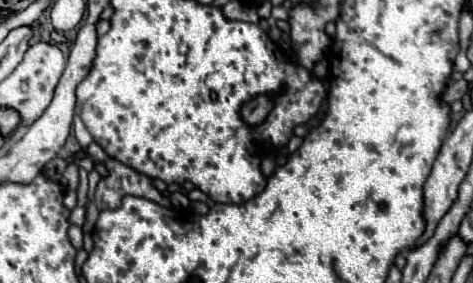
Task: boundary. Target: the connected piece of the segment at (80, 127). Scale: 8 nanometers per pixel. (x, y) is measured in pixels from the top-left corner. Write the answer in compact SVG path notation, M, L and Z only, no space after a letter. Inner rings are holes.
M75 116L75 120L73 120L73 130L75 130L75 136L77 136L77 140L79 140L79 144L83 146L83 150L93 142L93 136L89 134L89 130L85 128L85 124L83 124L83 120L79 118L79 116Z

